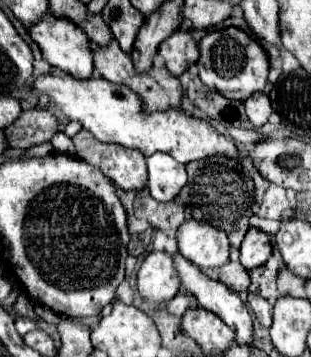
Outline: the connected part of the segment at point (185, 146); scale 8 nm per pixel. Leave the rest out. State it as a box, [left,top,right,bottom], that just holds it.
[34,74,242,164]

